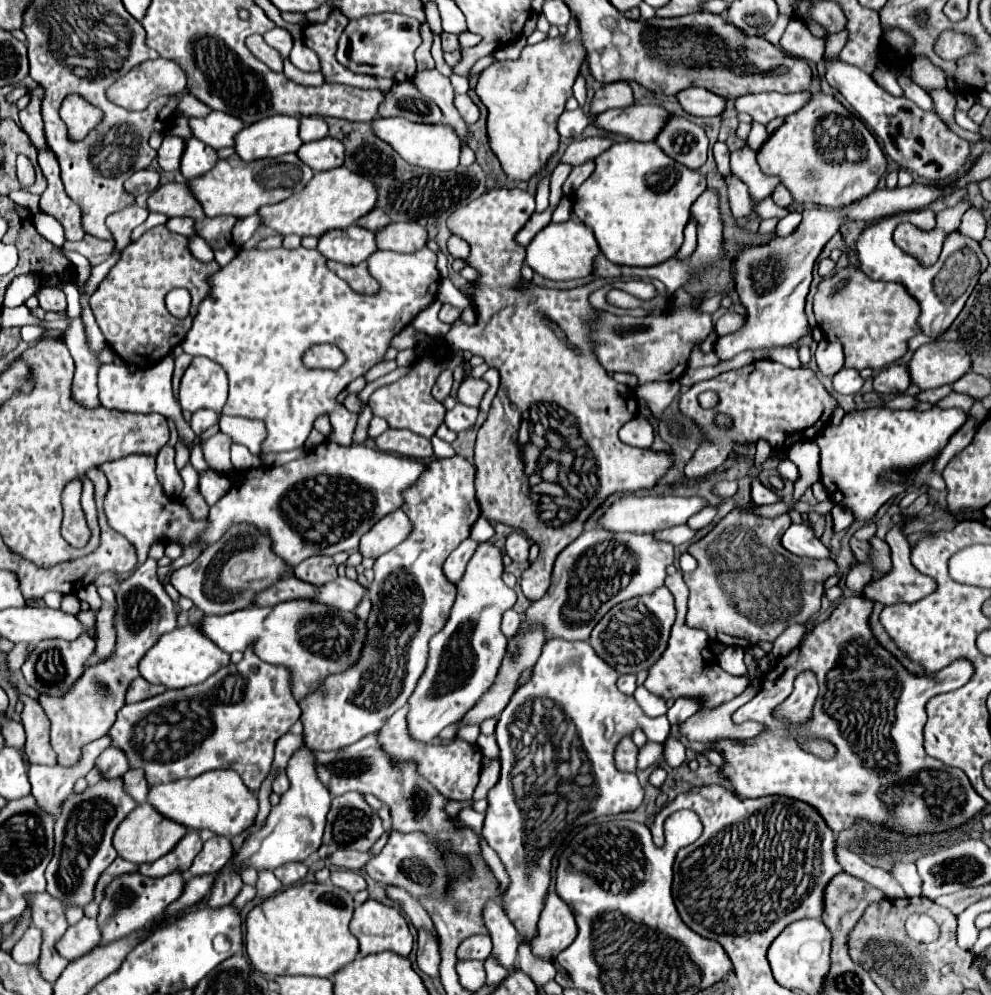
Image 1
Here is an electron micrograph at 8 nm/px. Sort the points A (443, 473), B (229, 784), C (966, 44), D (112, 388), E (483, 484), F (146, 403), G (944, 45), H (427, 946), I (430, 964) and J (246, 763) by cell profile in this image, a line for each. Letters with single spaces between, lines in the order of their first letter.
A
B
C G
D F
E
H I
J

